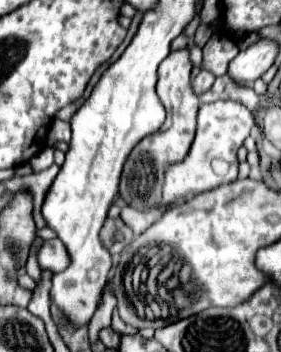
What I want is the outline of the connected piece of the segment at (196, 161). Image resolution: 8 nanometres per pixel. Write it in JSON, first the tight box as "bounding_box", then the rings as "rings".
{"bounding_box":[142,100,254,212],"rings":[[[218,100],[212,104],[202,104],[198,110],[198,128],[196,128],[196,136],[194,136],[190,152],[186,154],[186,158],[182,162],[166,166],[166,180],[164,180],[164,188],[162,188],[162,198],[142,210],[144,212],[162,210],[162,208],[178,204],[182,200],[188,200],[190,196],[196,196],[206,190],[214,190],[222,184],[234,182],[238,176],[236,150],[248,138],[252,126],[254,126],[252,112],[246,106],[242,106],[240,102]]]}

